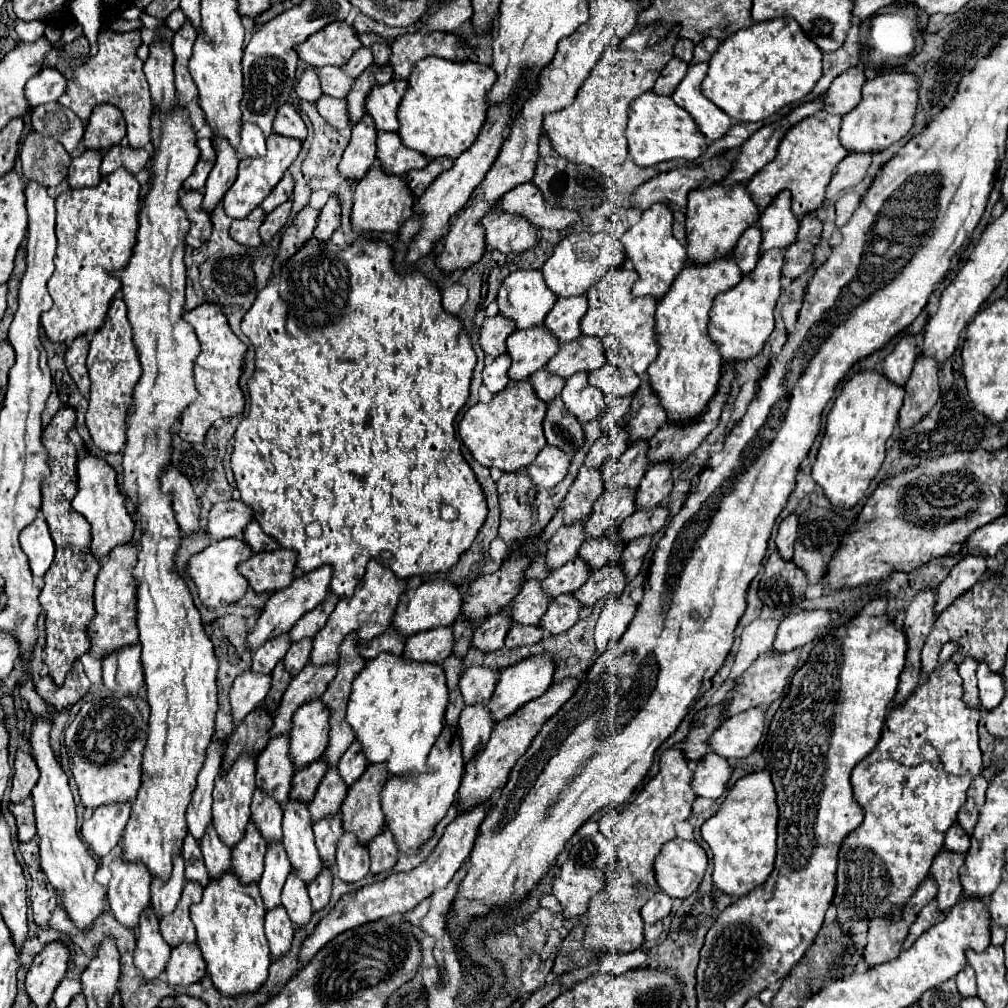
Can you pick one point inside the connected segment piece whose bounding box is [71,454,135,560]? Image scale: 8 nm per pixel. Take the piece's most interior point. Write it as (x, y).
(98, 498)

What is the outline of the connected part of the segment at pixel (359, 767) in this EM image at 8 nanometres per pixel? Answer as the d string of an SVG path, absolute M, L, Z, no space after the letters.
M355 740L355 742L347 748L347 752L339 758L337 768L339 768L341 778L343 778L347 784L353 784L353 782L365 772L365 768L367 768L367 758L365 758L365 754L361 752L361 744L359 744L357 740Z

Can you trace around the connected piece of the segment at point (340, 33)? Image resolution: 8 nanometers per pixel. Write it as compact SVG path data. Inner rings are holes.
M333 22L299 44L297 54L311 66L343 66L359 46L361 40L353 26L347 22Z

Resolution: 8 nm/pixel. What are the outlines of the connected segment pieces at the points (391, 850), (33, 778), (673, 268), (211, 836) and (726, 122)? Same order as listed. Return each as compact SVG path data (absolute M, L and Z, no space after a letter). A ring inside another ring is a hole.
M383 826L383 832L379 836L375 836L367 848L371 854L371 872L373 874L391 870L395 866L399 848L397 848L395 838L387 826Z
M17 750L15 764L13 764L13 788L11 788L11 802L23 802L31 796L33 786L39 780L39 770L33 756L25 750Z
M659 202L647 208L641 214L641 220L623 234L621 242L625 246L627 258L639 272L639 280L633 284L633 296L653 296L659 300L669 290L679 270L685 266L687 260L685 246L673 238L671 230L673 230L673 210L669 204Z
M209 824L209 828L205 830L205 836L201 838L201 850L211 878L217 878L231 868L231 848L221 842L213 824Z
M691 62L685 78L673 94L673 100L693 116L705 138L713 142L729 130L731 118L701 94L701 82L707 74L707 68L707 62Z

